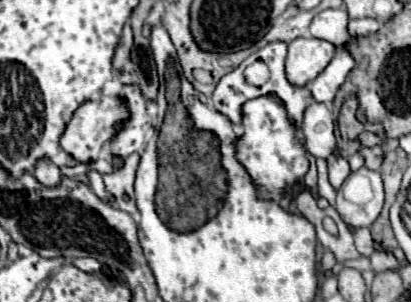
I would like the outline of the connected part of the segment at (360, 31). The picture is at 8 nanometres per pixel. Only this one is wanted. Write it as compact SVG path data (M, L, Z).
M361 18L361 20L349 20L349 34L351 36L369 36L373 32L377 32L381 28L381 24L373 18Z

